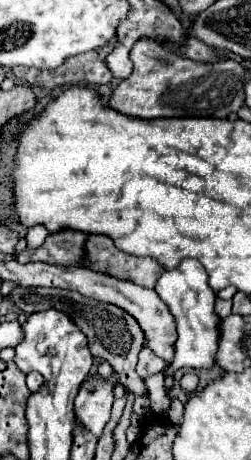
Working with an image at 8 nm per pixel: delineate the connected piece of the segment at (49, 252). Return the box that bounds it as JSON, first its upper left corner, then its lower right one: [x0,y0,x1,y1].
[17,229,87,265]

